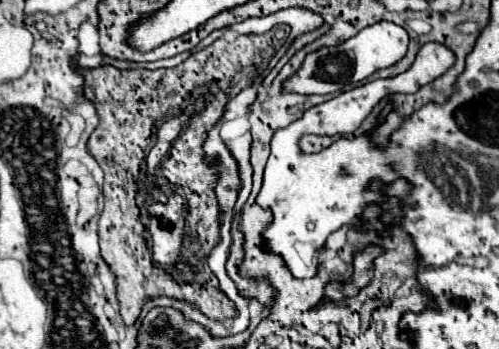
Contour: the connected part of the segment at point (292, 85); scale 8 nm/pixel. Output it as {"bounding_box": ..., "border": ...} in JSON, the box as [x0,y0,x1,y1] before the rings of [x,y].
{"bounding_box":[284,21,408,95],"border":[[[390,21],[374,23],[338,47],[324,47],[316,53],[310,53],[300,71],[294,73],[284,83],[284,91],[296,91],[304,95],[312,93],[324,95],[330,91],[340,91],[346,87],[346,83],[362,81],[380,69],[392,67],[406,55],[406,49],[408,49],[408,31],[404,27]]]}

